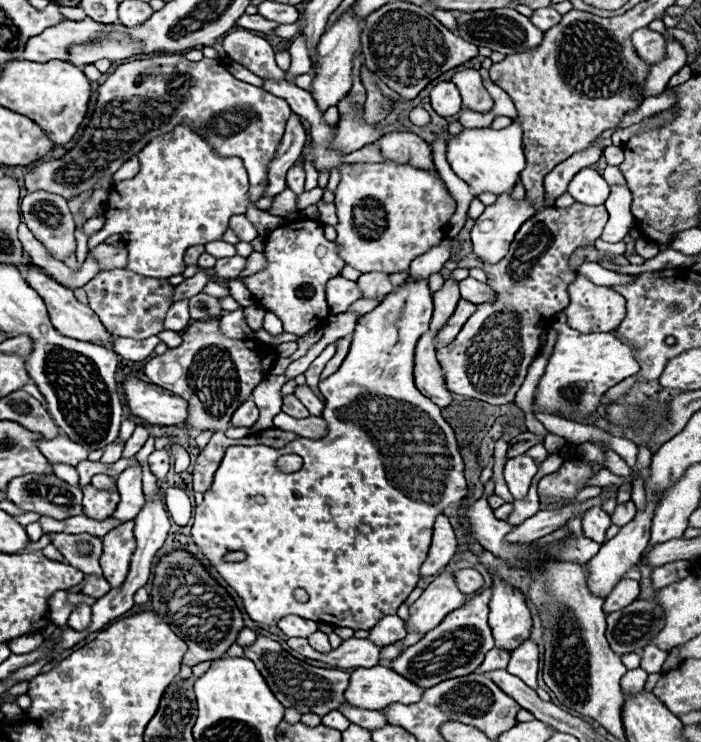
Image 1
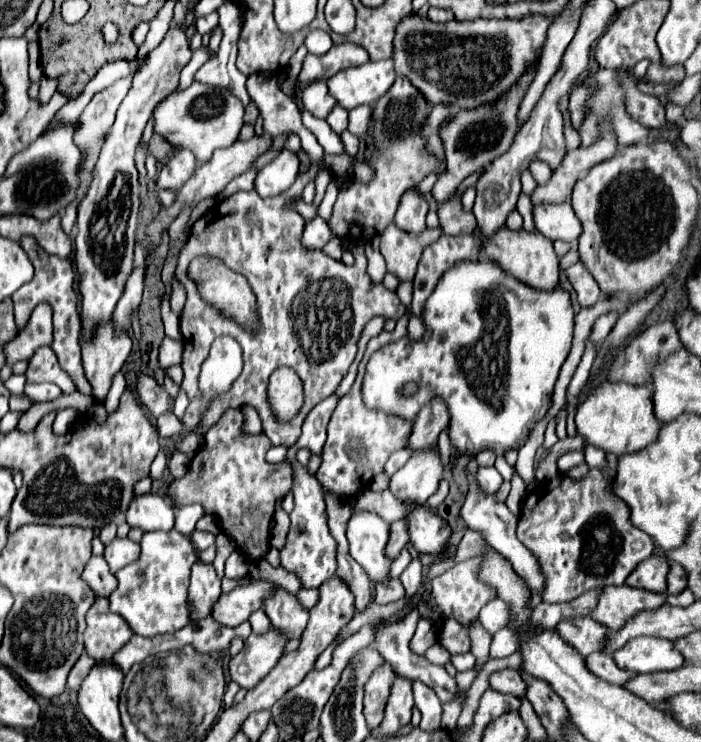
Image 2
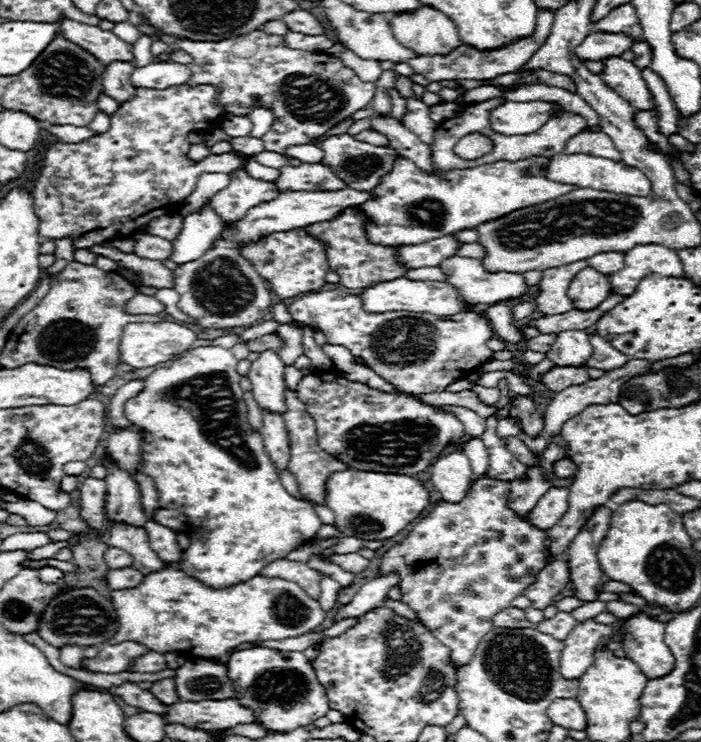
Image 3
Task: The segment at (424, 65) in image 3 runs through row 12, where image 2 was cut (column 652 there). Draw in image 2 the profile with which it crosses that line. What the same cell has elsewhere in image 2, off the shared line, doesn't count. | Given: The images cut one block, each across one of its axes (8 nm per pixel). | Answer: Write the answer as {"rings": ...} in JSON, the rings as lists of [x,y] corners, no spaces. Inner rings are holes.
{"rings":[[[606,454],[606,468],[590,468],[588,476],[580,482],[560,474],[554,480],[540,482],[524,500],[518,520],[518,540],[538,558],[540,572],[544,574],[546,584],[542,594],[544,602],[568,602],[592,588],[604,588],[612,584],[620,586],[642,560],[654,554],[656,542],[646,532],[634,528],[634,524],[630,522],[628,504],[624,504],[624,500],[618,500],[612,490],[616,464],[618,456]]]}

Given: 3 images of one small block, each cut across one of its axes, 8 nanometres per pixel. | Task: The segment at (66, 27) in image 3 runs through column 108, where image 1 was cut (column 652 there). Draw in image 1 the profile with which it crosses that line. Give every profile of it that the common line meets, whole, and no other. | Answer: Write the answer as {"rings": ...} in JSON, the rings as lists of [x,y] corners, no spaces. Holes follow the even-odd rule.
{"rings":[[[640,28],[632,34],[632,44],[636,54],[648,64],[660,62],[660,58],[664,58],[664,34],[660,32]]]}

